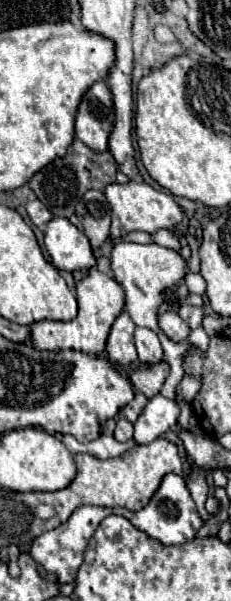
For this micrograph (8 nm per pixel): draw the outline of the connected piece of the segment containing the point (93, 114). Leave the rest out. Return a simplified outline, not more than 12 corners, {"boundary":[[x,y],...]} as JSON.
{"boundary":[[105,81],[93,83],[75,117],[75,137],[105,151],[113,101]]}

